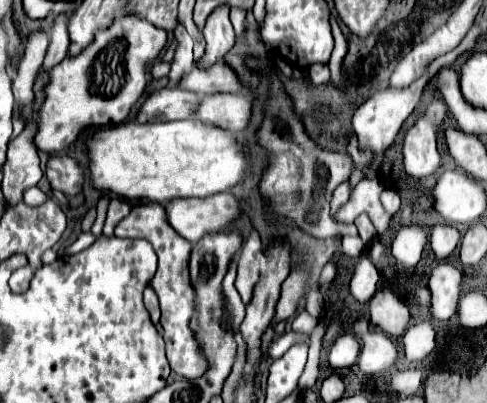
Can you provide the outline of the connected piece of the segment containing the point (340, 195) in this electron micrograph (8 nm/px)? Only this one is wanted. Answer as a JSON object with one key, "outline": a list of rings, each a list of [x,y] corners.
{"outline":[[[347,181],[347,183],[341,183],[341,185],[339,185],[339,187],[337,187],[337,189],[335,189],[335,191],[333,192],[333,197],[330,205],[331,207],[330,215],[334,221],[335,221],[334,217],[335,213],[337,213],[341,205],[344,205],[348,201],[350,193],[351,193],[351,183],[349,183],[349,181]]]}

